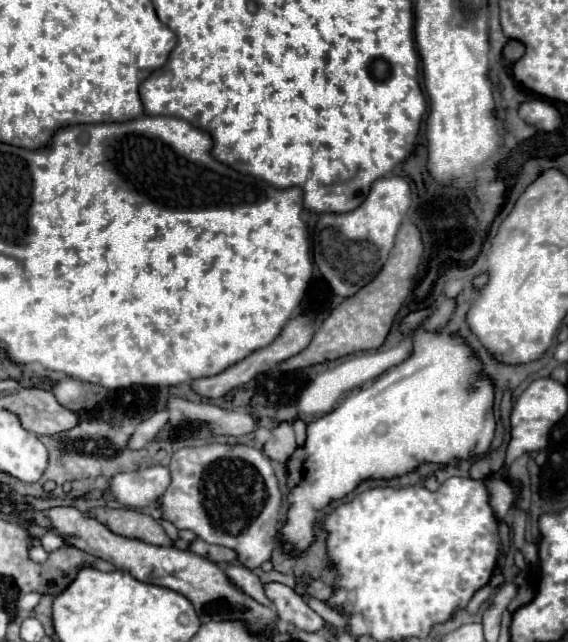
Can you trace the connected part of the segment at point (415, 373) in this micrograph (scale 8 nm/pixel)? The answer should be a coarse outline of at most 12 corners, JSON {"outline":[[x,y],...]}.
{"outline":[[408,312],[412,354],[310,422],[280,550],[364,480],[486,454],[494,380]]}

